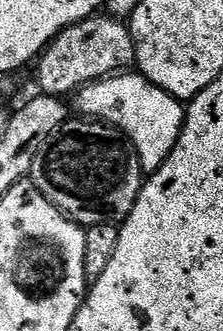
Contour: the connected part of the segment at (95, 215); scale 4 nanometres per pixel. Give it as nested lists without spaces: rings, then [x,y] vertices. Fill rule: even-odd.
[[[67,119],[58,130],[41,142],[28,174],[29,180],[48,200],[83,226],[113,225],[125,221],[144,184],[142,165],[134,146],[109,123],[98,119]]]

